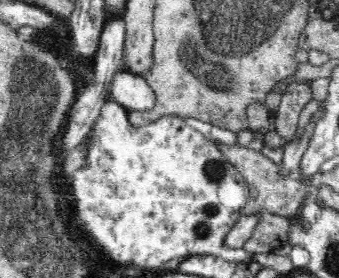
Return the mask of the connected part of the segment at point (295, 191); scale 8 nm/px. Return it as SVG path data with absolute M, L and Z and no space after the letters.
M216 143L217 147L219 147L220 152L234 165L234 167L240 171L240 174L244 176L244 180L246 180L246 184L248 184L248 190L250 190L250 199L248 199L248 203L246 203L245 207L245 215L250 215L250 213L273 213L274 215L278 215L280 217L285 217L292 223L296 221L296 217L298 217L298 211L300 211L300 206L305 206L310 203L311 200L319 200L320 197L318 195L318 190L314 186L304 186L302 182L295 180L292 177L282 176L280 172L278 172L277 164L272 161L272 159L266 158L266 156L262 155L261 152L254 152L250 149L244 148L243 146L228 146L228 145L220 145L220 143Z

